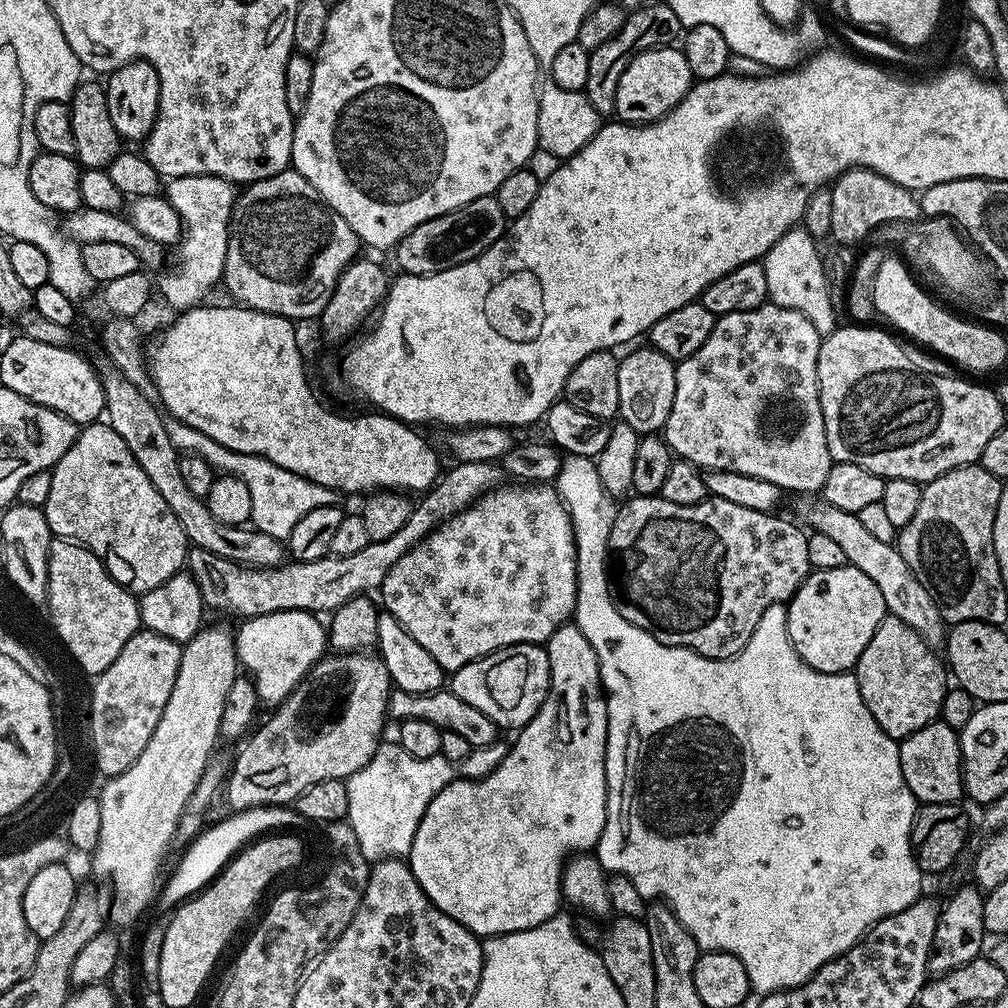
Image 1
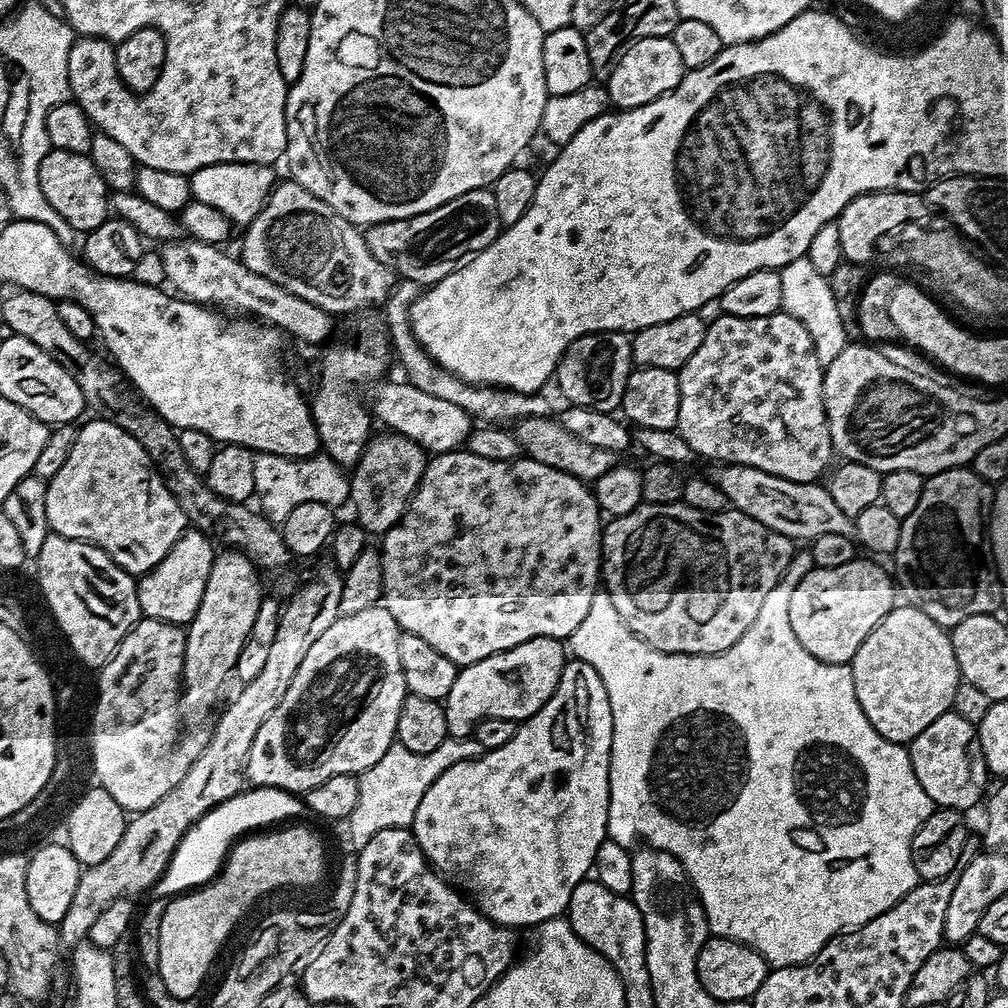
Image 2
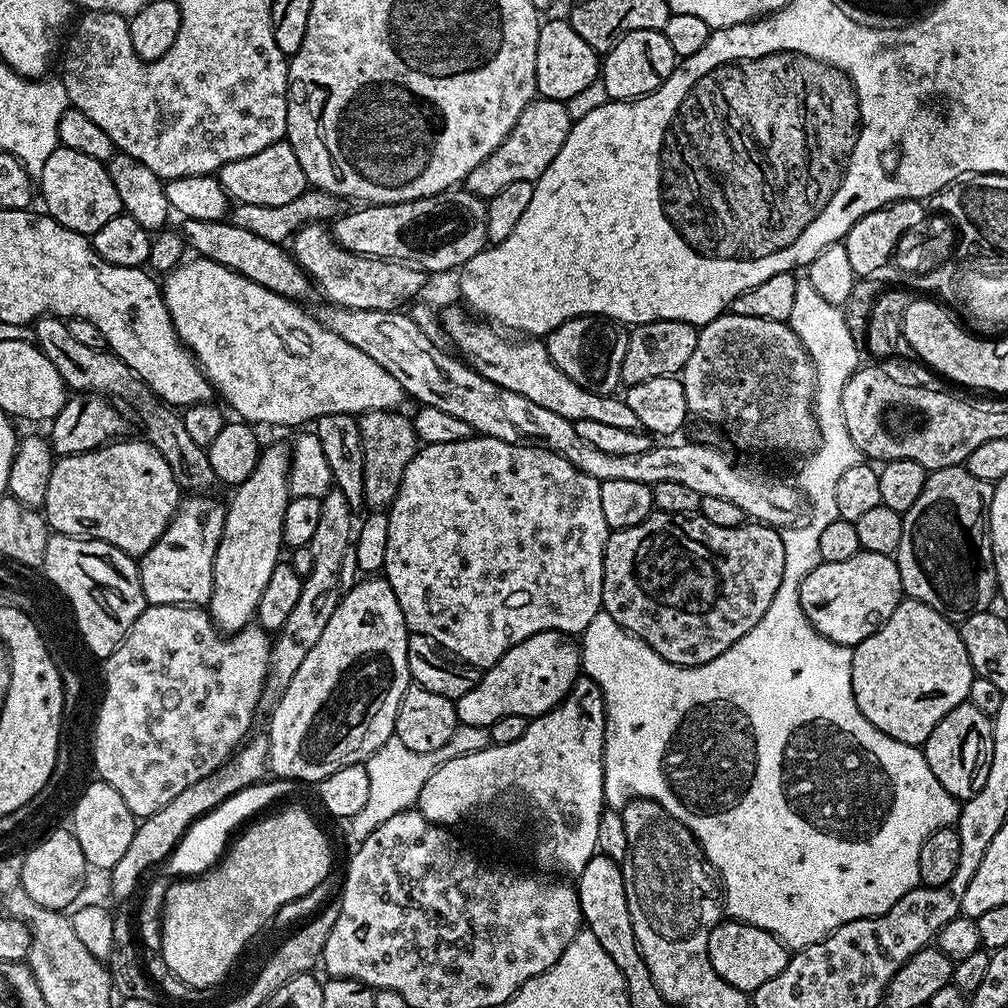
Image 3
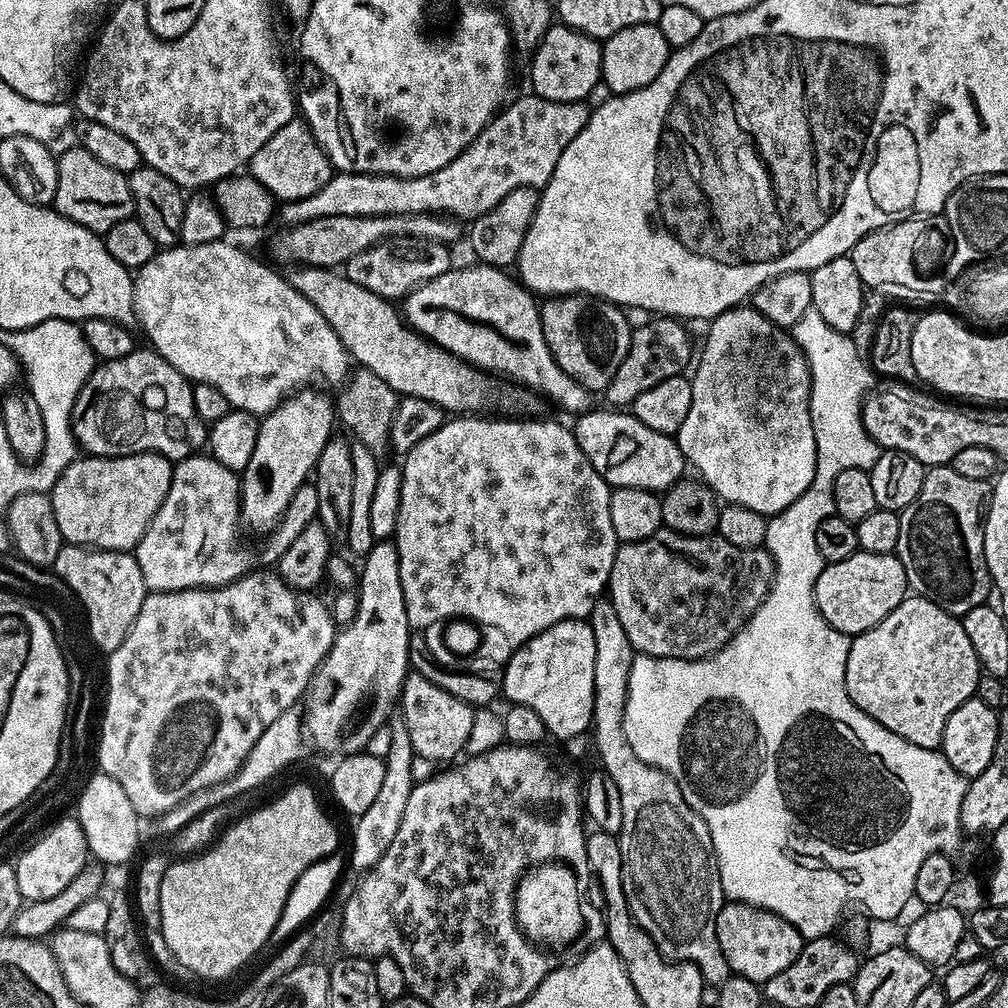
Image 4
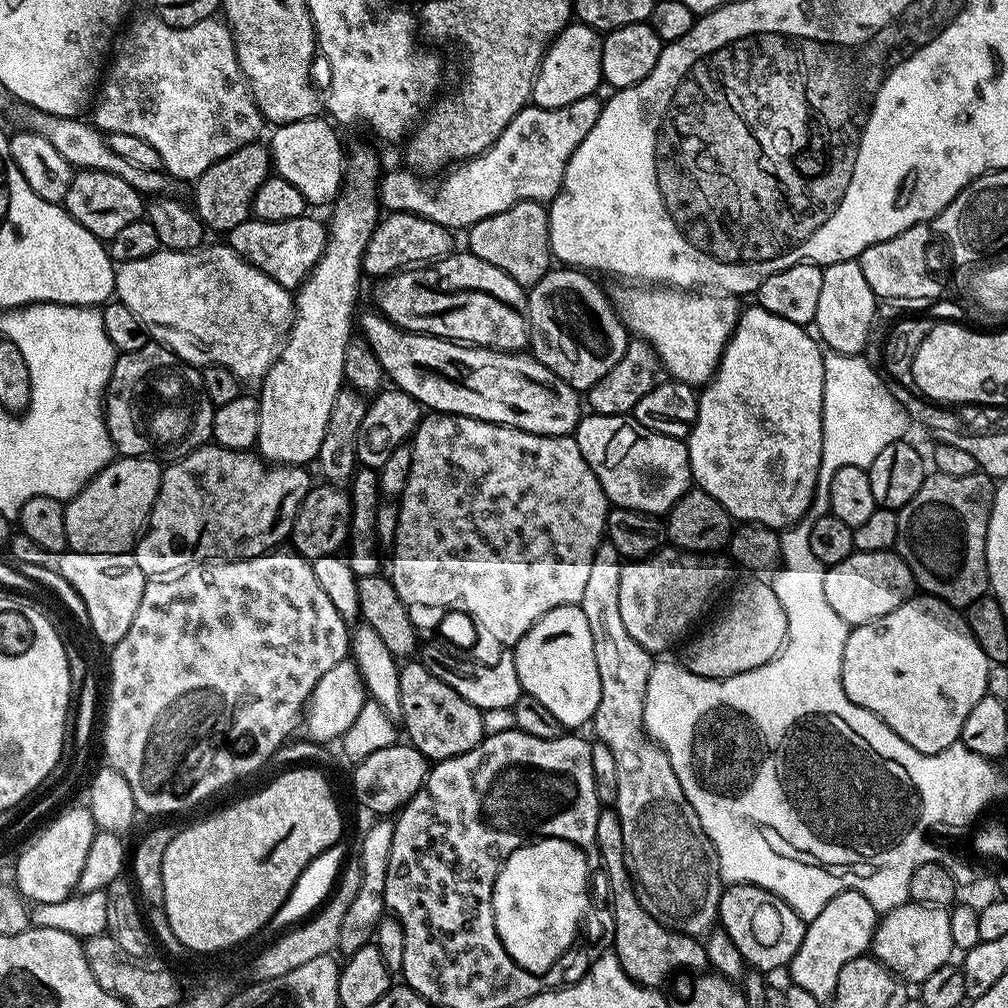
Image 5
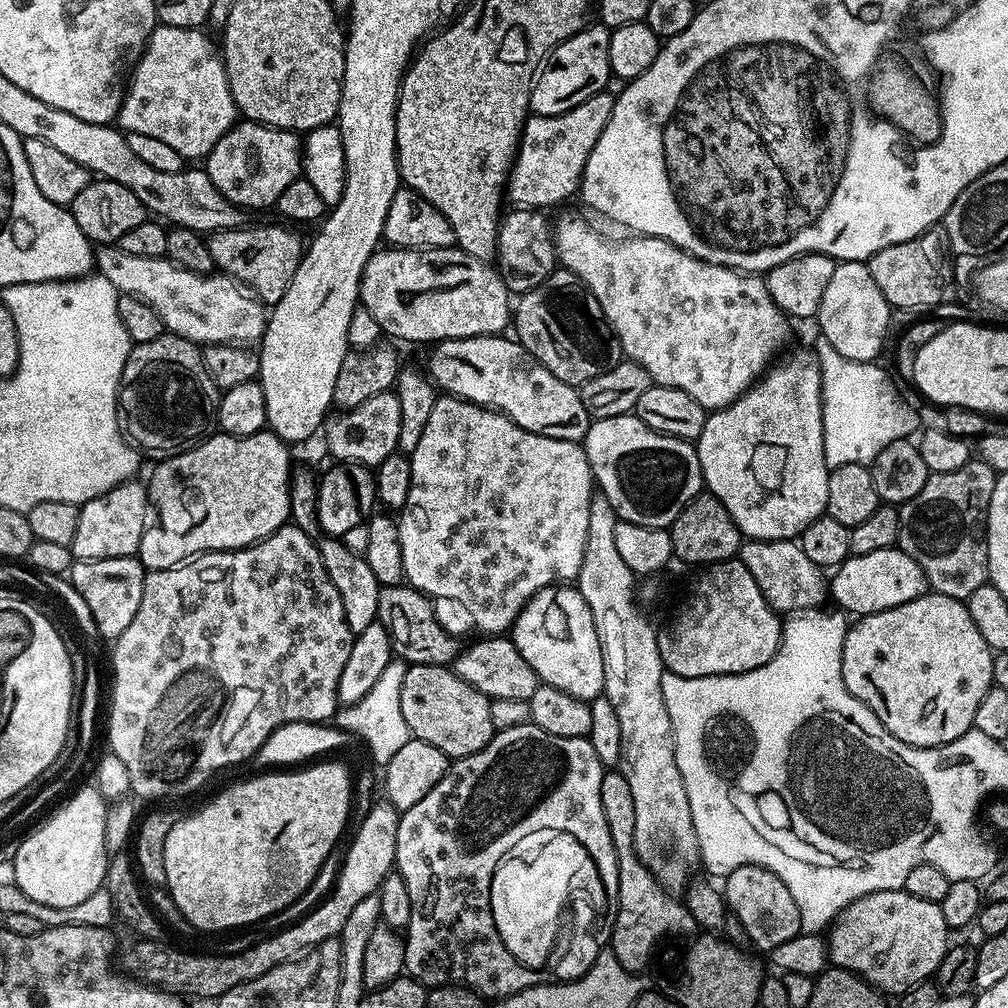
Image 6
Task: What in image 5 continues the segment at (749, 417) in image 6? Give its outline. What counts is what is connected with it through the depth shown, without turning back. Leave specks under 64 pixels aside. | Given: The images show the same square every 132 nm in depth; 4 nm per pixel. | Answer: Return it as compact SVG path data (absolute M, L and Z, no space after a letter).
M759 306L745 307L736 321L736 329L728 339L724 352L720 355L720 364L712 373L712 379L703 385L699 393L698 414L692 431L686 437L688 457L692 467L692 479L718 501L733 518L740 522L761 524L773 530L791 528L808 515L812 507L812 498L816 495L816 483L822 462L822 410L824 409L824 354L821 341L805 325L786 322L778 314Z

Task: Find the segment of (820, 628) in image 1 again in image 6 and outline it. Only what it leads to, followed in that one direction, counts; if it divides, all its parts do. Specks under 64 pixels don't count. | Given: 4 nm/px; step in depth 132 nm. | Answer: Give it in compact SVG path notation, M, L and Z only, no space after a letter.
M898 546L861 556L849 555L830 576L830 596L836 599L835 607L856 618L902 606L927 591L928 579L924 577L922 566Z

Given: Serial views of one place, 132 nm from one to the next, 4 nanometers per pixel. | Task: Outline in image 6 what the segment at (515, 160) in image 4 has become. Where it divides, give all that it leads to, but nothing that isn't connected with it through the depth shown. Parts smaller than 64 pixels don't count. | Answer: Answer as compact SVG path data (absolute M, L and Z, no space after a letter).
M605 90L586 98L578 106L566 110L557 116L529 115L524 121L524 128L520 132L520 147L516 150L516 161L512 163L512 170L508 173L506 196L513 205L521 208L535 208L549 210L555 204L568 200L577 195L580 190L580 179L584 177L584 167L590 158L590 150L594 150L594 142L606 130L606 122L610 122L610 114L614 110L616 96Z

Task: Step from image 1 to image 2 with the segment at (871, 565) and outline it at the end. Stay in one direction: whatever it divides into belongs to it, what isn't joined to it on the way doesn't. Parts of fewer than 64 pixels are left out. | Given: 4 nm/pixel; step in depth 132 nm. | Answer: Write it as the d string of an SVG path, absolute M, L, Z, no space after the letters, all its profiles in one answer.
M726 464L717 469L714 479L722 494L726 494L729 505L778 534L791 536L796 542L810 542L818 538L818 534L853 535L853 521L838 510L823 483L790 482L741 464Z

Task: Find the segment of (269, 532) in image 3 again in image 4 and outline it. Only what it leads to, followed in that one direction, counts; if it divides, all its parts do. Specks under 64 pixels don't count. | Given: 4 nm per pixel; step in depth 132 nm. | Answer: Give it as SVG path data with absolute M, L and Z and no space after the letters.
M297 390L288 396L276 409L260 420L258 442L254 442L254 454L250 454L250 462L246 462L240 477L240 523L252 532L267 534L280 523L284 517L286 506L290 506L290 498L313 475L318 454L326 446L326 442L334 435L334 400L331 395L323 396L320 390Z

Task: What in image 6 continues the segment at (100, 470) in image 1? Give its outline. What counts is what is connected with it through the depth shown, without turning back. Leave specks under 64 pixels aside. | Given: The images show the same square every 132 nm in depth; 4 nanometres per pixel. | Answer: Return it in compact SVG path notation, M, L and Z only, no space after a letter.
M133 478L125 484L115 484L106 494L79 505L78 530L70 546L73 561L122 558L139 553L142 534L150 523L150 509L148 489L138 481Z

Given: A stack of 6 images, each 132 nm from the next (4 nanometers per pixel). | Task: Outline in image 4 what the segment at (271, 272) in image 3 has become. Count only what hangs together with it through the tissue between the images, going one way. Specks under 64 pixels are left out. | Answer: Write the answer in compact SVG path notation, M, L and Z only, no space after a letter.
M296 266L291 271L286 276L288 284L330 322L330 330L338 334L338 342L342 342L359 367L374 370L374 374L401 397L413 396L434 402L434 406L443 408L445 413L480 414L485 411L484 407L492 400L493 377L459 360L409 327L393 301L384 300L366 290L366 286L358 286L358 282L350 282L343 271L334 268Z

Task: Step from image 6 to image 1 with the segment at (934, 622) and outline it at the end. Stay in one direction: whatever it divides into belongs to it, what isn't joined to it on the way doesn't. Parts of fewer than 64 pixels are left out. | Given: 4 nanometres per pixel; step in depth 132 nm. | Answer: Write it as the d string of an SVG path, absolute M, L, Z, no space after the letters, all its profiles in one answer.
M885 615L878 630L874 630L874 638L870 638L866 650L862 650L858 658L854 675L862 702L866 702L878 726L897 742L939 717L942 698L950 687L950 676L945 661L936 655L906 622Z

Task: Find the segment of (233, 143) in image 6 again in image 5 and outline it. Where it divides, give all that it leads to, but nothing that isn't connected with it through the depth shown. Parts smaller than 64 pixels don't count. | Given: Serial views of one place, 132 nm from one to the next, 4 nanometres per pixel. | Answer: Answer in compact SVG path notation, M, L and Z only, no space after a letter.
M257 142L234 150L234 154L214 162L214 166L206 170L206 174L202 174L194 181L196 188L194 211L203 222L205 229L212 231L213 228L220 234L226 234L234 226L249 219L252 200L270 175L270 152L265 145L264 148L262 145L263 143Z

